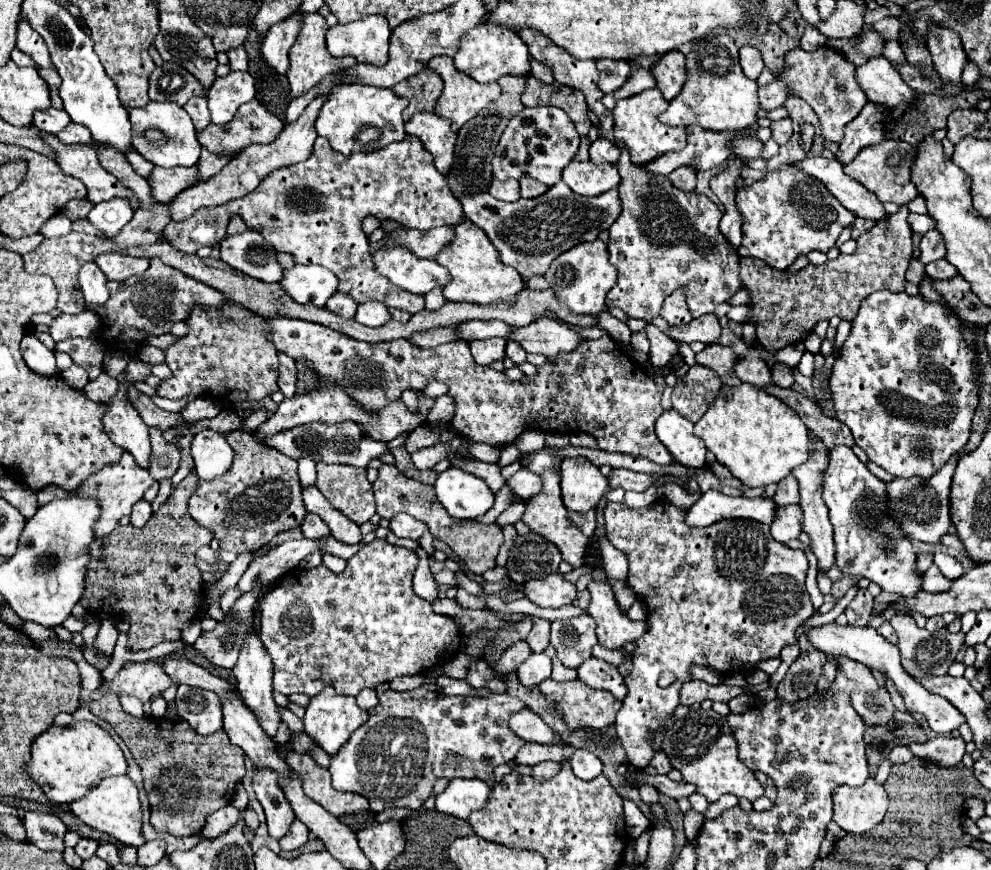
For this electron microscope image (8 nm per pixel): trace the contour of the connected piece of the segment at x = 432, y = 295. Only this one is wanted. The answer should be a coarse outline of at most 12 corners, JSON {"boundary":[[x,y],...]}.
{"boundary":[[436,288],[424,296],[424,310],[436,310],[446,304],[442,290]]}

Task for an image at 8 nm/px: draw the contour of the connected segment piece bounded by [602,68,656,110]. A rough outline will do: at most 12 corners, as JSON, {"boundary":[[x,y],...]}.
{"boundary":[[650,68],[632,72],[622,88],[606,94],[602,102],[612,110],[618,100],[656,88]]}

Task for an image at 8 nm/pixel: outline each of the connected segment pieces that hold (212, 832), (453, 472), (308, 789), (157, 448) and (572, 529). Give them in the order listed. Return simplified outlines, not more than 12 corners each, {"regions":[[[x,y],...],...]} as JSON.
{"regions":[[[230,802],[208,816],[206,838],[216,838],[238,820],[238,808]],[[460,468],[438,474],[448,514],[478,518],[494,504],[488,484]],[[286,754],[304,792],[334,816],[366,810],[368,800],[330,784],[328,768]],[[150,428],[148,470],[156,482],[178,470],[180,454],[162,430]],[[542,476],[544,492],[522,522],[562,552],[572,568],[586,562],[590,538],[568,524],[560,478]]]}

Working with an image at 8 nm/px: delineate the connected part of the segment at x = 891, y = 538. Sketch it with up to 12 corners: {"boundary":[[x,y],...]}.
{"boundary":[[848,446],[828,452],[824,502],[836,564],[916,596],[910,540],[886,486]]}

